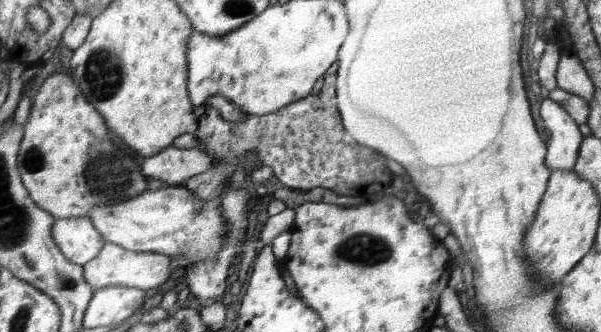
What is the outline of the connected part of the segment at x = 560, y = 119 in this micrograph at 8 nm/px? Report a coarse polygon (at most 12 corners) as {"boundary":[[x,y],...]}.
{"boundary":[[545,95],[540,114],[550,139],[545,165],[573,170],[579,124]]}

